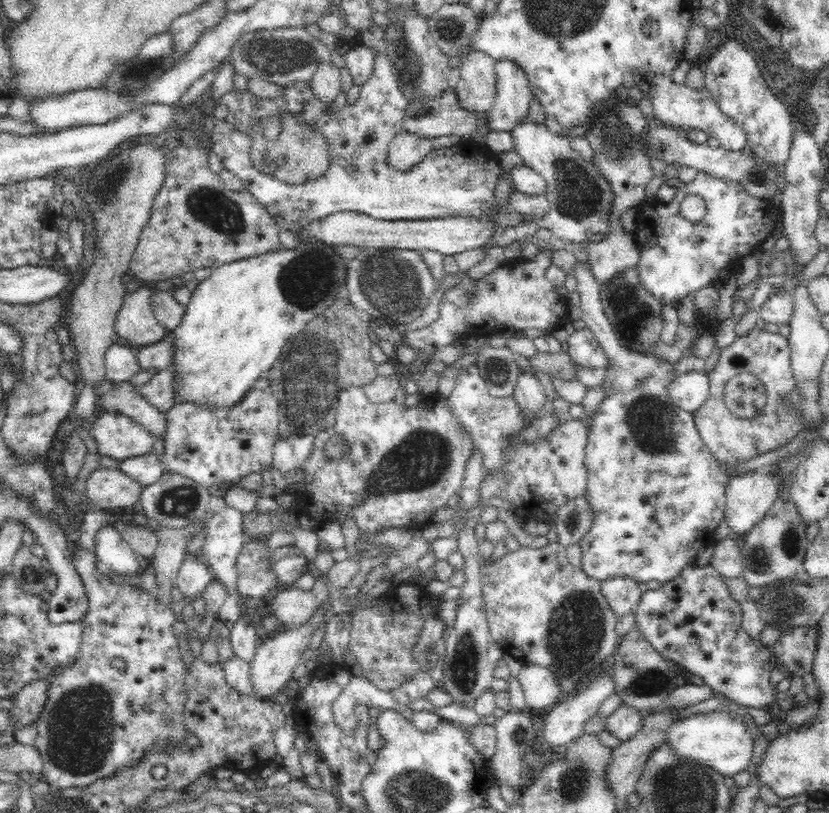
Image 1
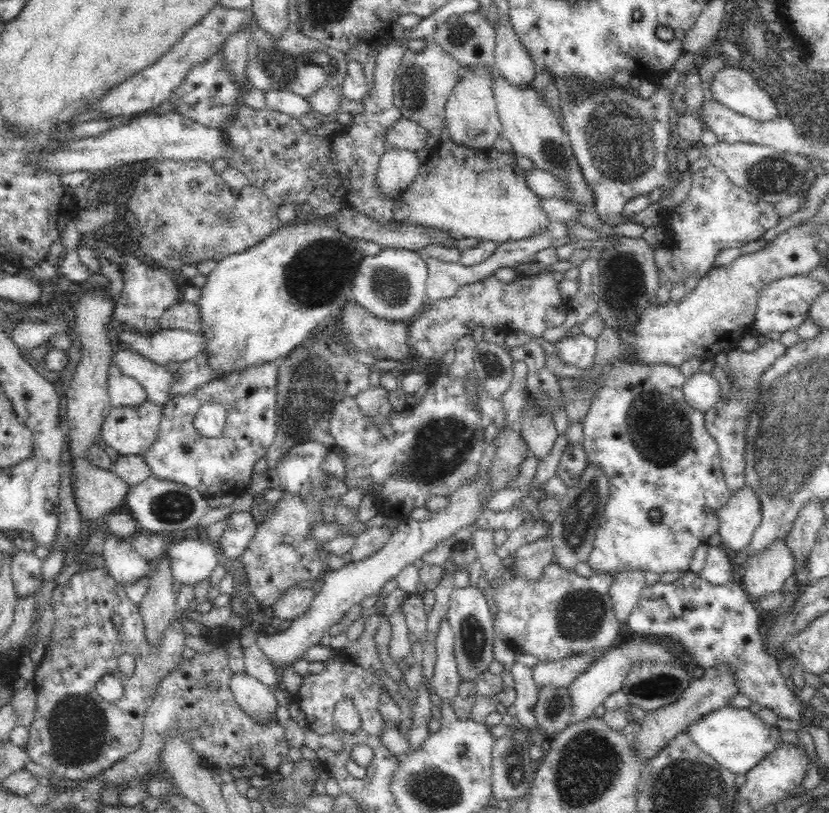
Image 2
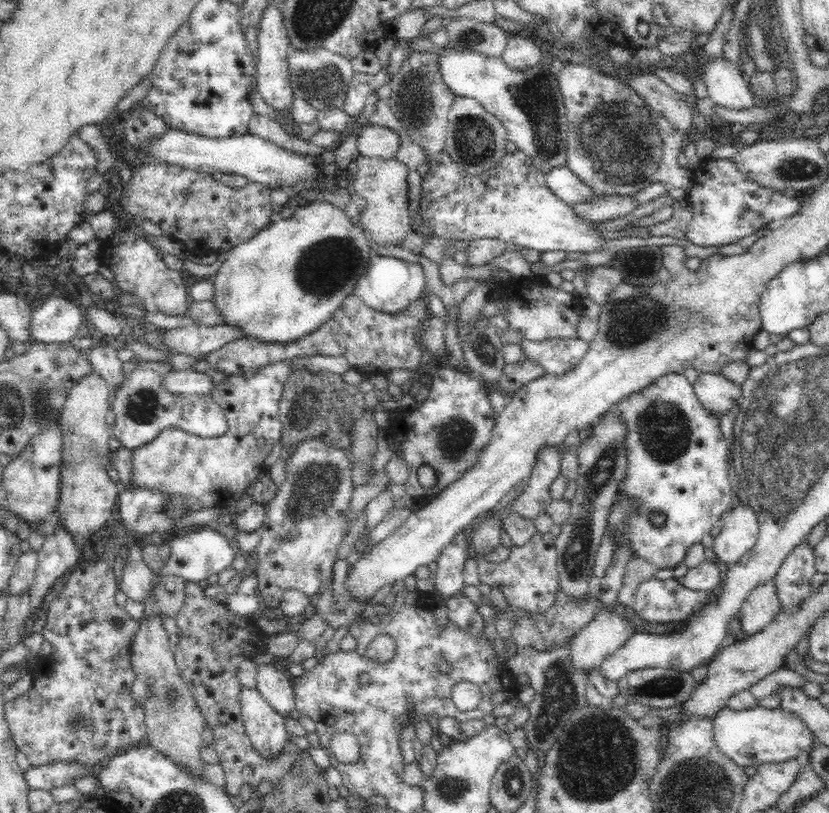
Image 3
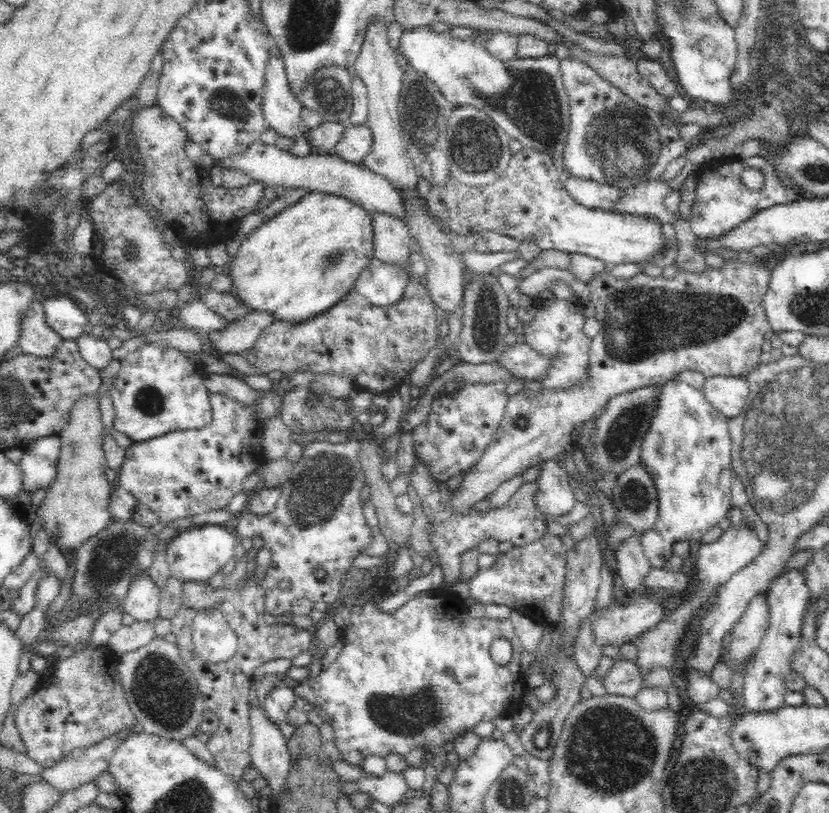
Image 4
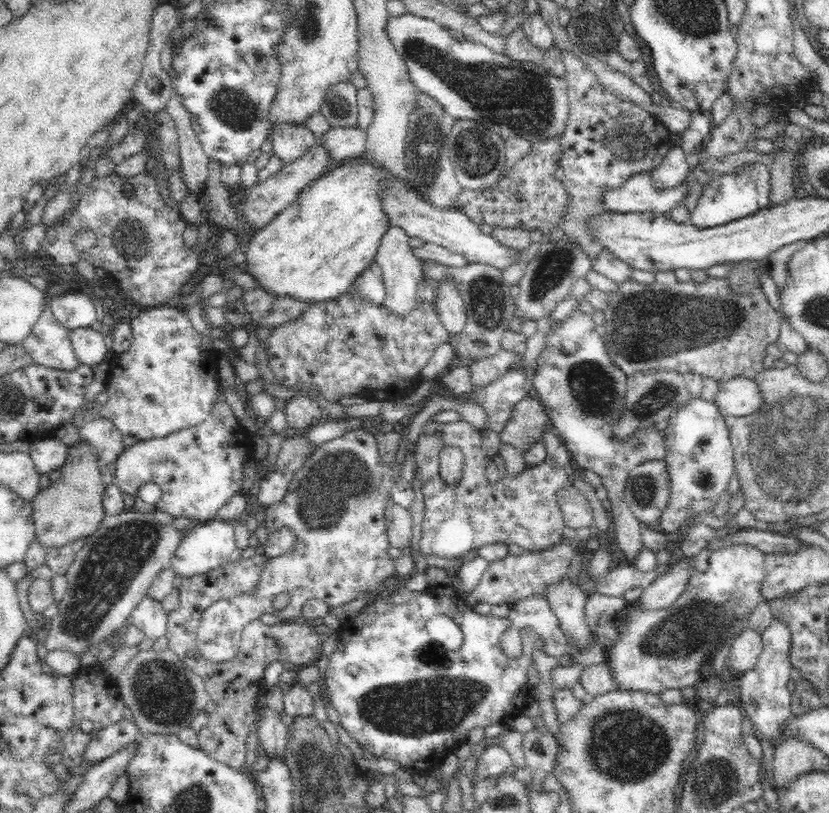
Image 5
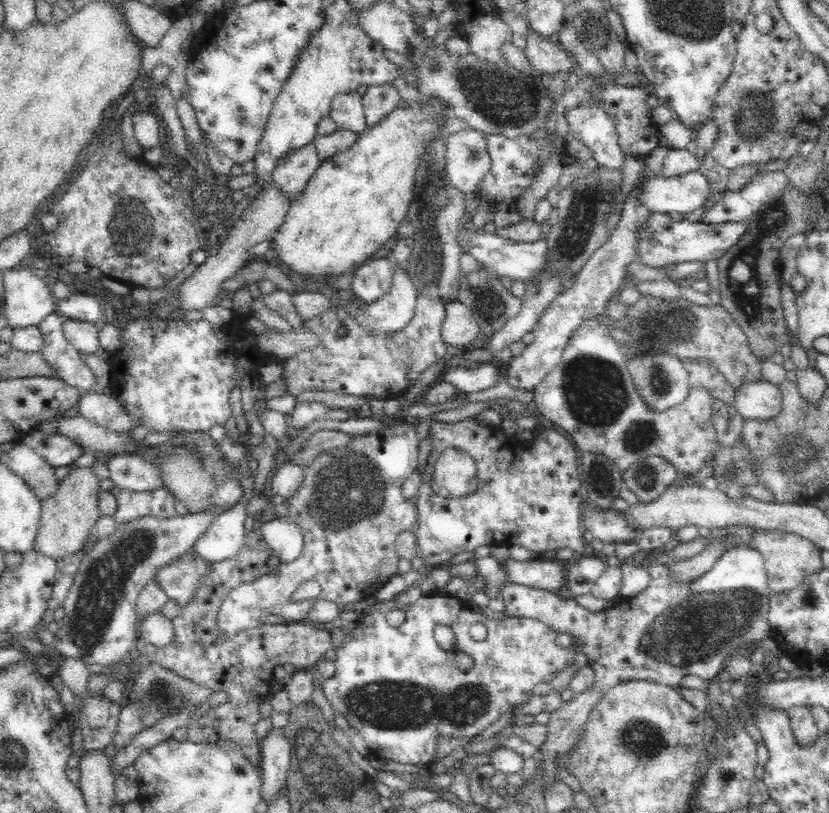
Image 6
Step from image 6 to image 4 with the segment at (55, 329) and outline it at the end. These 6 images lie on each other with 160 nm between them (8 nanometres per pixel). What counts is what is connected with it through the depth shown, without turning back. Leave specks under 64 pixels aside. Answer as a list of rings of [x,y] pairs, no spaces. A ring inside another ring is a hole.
[[[33,300],[30,308],[25,312],[21,322],[21,353],[37,358],[52,358],[58,346],[64,342],[52,327],[46,322],[44,305]]]

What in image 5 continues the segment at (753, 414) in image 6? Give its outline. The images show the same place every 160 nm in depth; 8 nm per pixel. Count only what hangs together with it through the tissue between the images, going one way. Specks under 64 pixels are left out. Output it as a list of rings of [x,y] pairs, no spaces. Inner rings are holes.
[[[738,377],[731,381],[720,382],[715,404],[719,413],[731,420],[758,412],[764,406],[764,399],[756,380]]]

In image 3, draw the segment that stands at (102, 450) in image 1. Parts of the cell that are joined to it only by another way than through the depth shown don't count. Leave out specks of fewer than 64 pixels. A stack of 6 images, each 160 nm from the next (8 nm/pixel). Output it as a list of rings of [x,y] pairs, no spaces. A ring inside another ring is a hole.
[[[137,361],[138,366],[126,374],[125,380],[112,392],[110,401],[116,414],[116,424],[110,428],[111,434],[120,441],[121,446],[131,450],[140,448],[167,428],[182,429],[202,438],[214,438],[226,432],[226,416],[215,398],[204,394],[170,392],[164,380],[170,376],[170,372],[174,372],[171,365],[166,362]]]

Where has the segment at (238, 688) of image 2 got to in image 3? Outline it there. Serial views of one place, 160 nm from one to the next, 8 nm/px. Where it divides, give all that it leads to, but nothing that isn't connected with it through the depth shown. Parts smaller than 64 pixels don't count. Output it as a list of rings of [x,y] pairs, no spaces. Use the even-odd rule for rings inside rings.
[[[243,687],[241,690],[241,714],[245,731],[262,757],[275,759],[287,743],[289,735],[284,716],[278,714],[256,689]]]

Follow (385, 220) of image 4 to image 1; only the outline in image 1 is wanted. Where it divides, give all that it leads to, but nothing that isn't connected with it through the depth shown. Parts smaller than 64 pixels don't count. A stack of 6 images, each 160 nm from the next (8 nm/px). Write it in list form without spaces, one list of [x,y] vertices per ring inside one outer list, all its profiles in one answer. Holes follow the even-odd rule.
[[[400,131],[389,144],[386,161],[390,167],[406,172],[416,166],[432,150],[456,147],[459,143],[458,136],[417,138],[406,131]]]

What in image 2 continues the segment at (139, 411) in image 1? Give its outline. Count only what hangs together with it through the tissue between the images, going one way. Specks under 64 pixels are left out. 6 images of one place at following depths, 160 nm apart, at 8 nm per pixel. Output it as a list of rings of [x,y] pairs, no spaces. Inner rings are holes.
[[[114,360],[108,368],[107,384],[111,407],[138,407],[148,398],[144,388],[134,378],[124,375]]]

